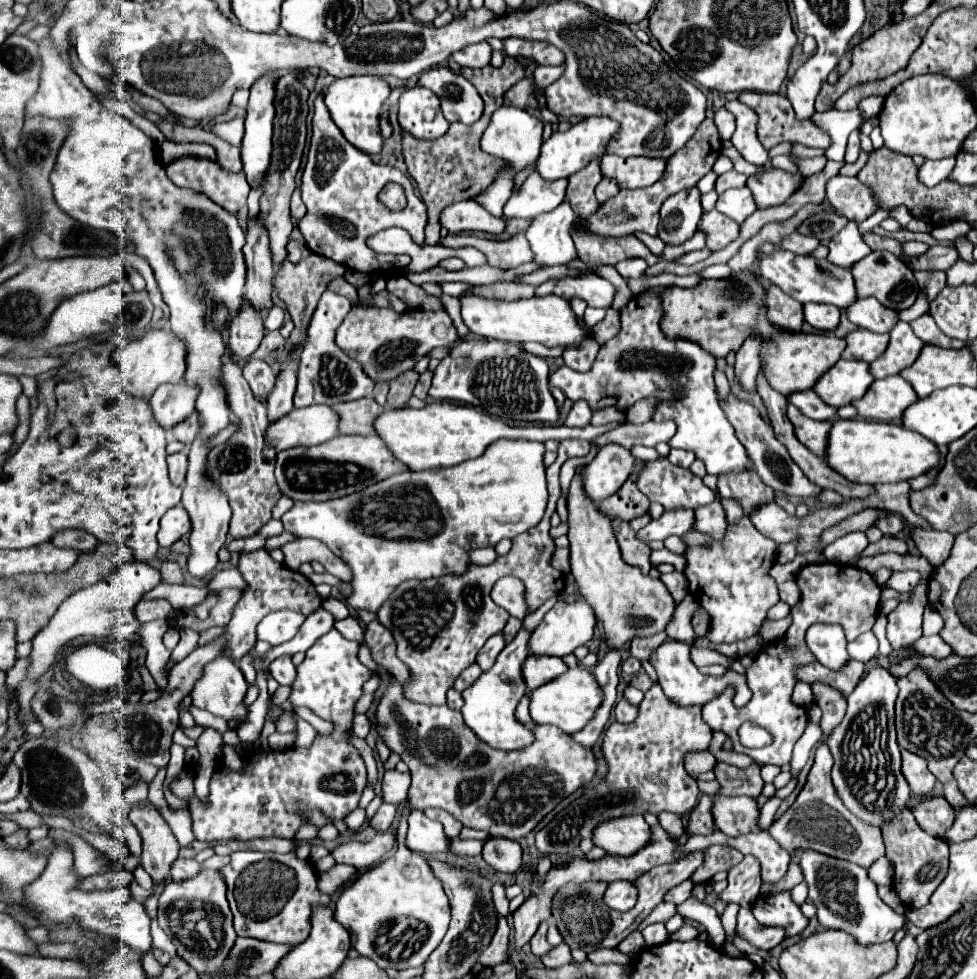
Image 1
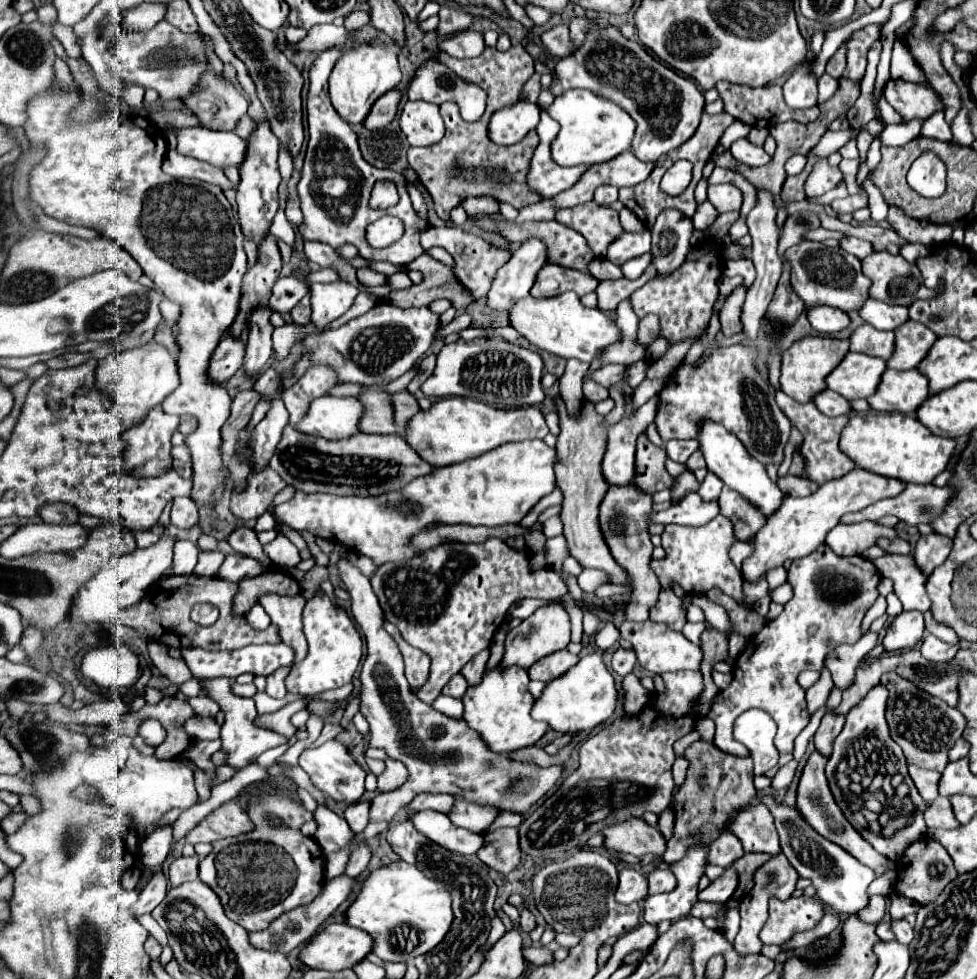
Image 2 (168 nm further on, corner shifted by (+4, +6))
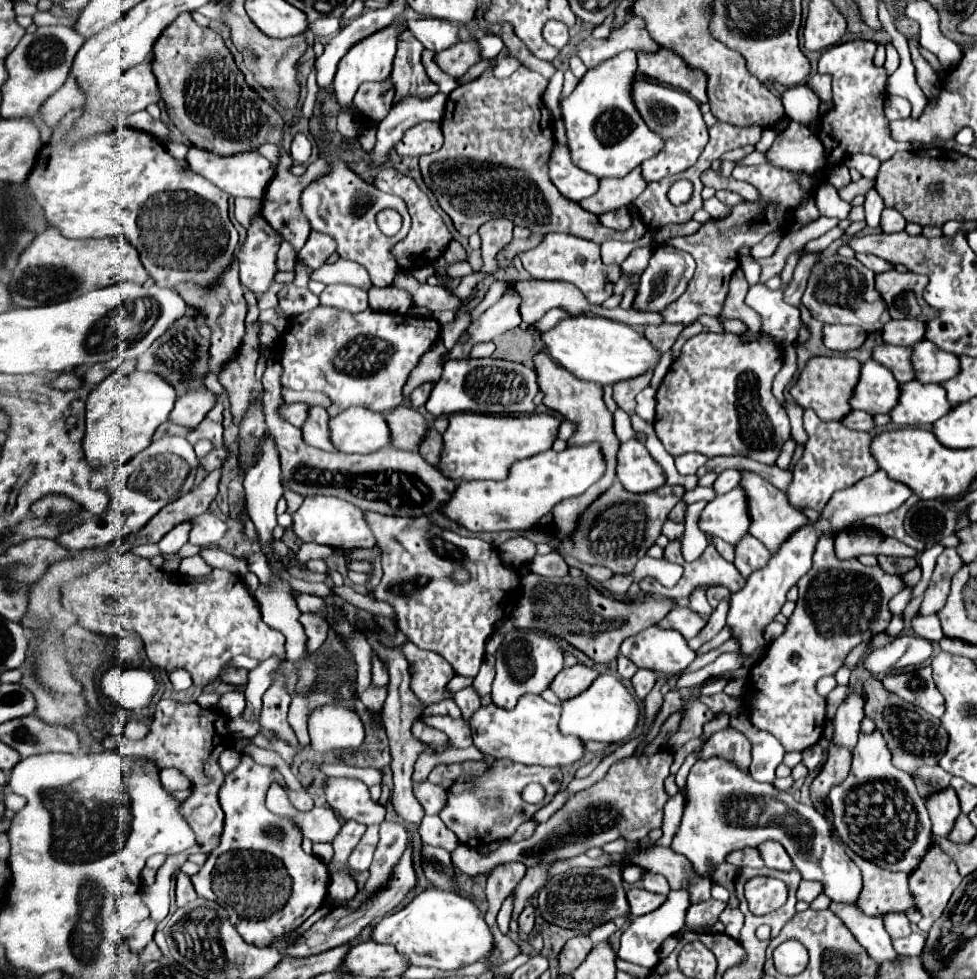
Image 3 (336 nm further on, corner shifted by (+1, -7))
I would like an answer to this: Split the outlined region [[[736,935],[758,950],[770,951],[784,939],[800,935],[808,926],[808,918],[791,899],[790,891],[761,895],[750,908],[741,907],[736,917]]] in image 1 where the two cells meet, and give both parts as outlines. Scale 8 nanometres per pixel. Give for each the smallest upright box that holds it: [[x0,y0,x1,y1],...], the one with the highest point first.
[[751,891,808,939],[736,907,786,951]]

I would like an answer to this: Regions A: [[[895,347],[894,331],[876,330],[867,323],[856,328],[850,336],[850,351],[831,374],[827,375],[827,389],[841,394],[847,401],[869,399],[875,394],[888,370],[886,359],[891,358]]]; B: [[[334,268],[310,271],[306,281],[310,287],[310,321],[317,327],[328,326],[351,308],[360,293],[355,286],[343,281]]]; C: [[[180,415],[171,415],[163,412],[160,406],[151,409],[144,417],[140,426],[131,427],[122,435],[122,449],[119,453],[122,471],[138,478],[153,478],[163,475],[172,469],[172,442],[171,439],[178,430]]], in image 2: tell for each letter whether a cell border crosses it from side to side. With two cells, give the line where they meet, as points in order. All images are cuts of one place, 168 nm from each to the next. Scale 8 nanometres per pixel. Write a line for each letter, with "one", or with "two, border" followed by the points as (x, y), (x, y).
A: two, border (850, 351), (868, 353), (885, 360)
B: two, border (342, 281), (314, 282), (309, 285)
C: one

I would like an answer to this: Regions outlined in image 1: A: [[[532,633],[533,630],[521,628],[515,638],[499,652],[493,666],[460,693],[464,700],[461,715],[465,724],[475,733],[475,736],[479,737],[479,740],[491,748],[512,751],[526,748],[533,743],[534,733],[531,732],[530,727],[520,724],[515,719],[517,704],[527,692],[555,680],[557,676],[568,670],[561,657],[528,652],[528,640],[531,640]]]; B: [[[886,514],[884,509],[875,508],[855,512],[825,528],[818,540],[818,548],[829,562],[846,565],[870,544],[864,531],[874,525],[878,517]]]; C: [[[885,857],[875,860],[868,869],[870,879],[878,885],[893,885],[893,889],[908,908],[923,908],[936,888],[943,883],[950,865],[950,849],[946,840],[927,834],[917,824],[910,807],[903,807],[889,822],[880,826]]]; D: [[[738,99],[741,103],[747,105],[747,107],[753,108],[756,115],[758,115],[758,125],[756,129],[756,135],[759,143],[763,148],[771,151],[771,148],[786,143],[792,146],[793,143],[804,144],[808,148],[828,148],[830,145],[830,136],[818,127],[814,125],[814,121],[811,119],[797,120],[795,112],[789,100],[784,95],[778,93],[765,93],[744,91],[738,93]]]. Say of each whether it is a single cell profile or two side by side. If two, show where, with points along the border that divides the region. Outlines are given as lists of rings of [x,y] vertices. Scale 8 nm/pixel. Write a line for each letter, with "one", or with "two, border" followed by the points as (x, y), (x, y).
A: two, border (529, 653), (521, 664), (522, 679), (527, 691)
B: two, border (863, 531), (850, 531), (834, 539), (822, 551)
C: two, border (885, 856), (893, 867), (892, 884)
D: one

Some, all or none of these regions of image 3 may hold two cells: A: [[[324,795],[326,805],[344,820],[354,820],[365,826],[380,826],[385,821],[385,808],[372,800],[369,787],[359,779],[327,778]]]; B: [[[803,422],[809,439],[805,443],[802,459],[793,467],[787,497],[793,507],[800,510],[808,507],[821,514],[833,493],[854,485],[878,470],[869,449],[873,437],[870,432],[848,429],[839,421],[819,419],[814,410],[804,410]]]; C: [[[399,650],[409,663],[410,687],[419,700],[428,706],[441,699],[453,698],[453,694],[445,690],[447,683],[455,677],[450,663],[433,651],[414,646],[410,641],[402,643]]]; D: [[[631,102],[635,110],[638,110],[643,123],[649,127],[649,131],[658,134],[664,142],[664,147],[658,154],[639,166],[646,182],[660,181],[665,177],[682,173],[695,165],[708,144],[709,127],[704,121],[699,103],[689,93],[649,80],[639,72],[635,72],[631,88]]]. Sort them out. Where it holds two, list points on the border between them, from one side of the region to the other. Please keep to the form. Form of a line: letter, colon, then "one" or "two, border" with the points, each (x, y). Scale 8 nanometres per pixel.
A: one
B: one
C: one
D: one

